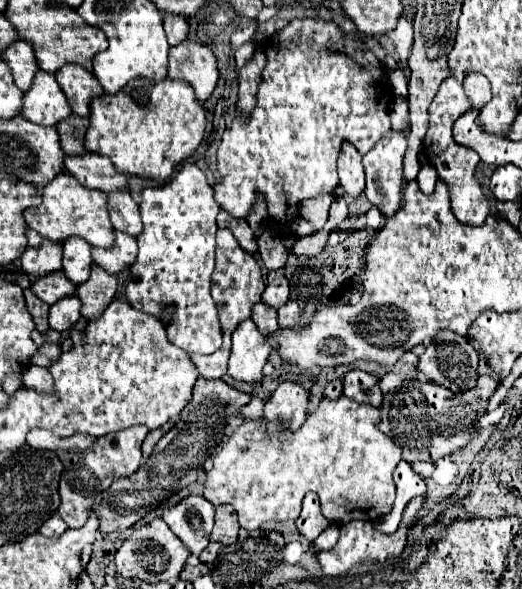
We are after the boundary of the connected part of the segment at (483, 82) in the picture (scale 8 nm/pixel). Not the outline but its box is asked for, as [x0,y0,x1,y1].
[464,74,490,108]

